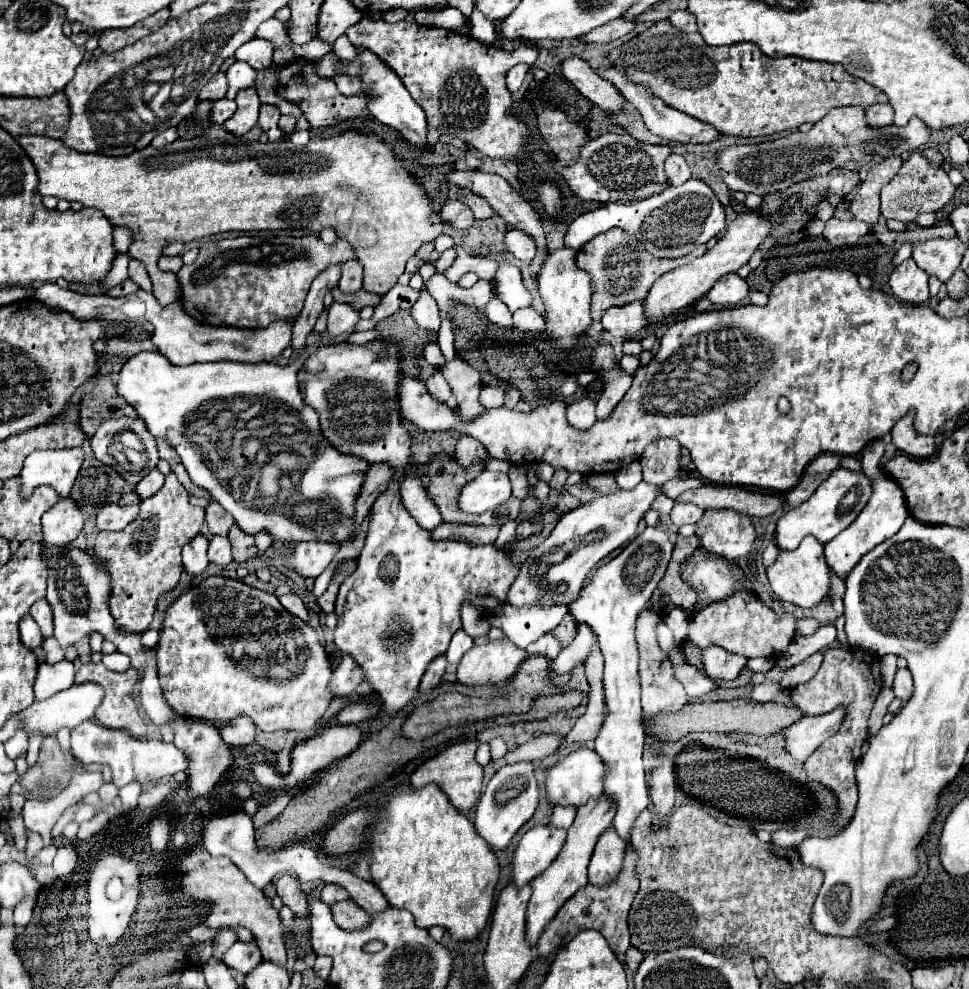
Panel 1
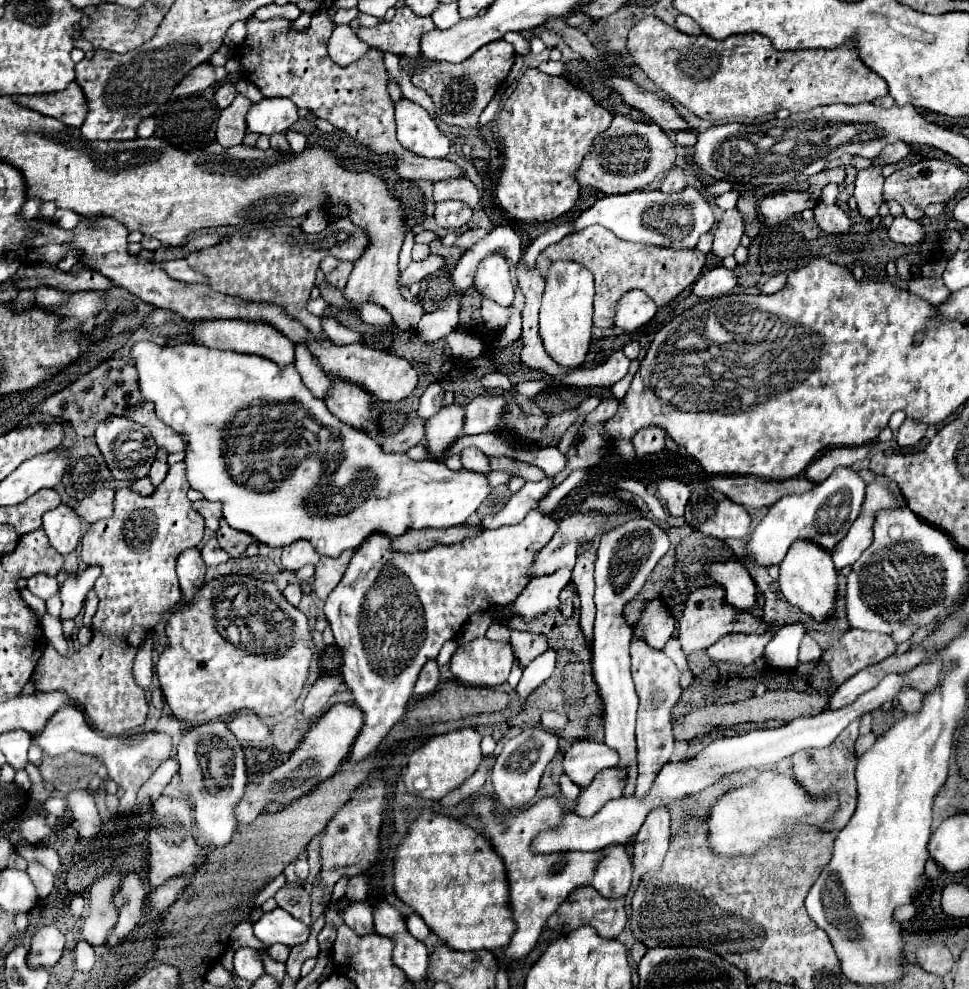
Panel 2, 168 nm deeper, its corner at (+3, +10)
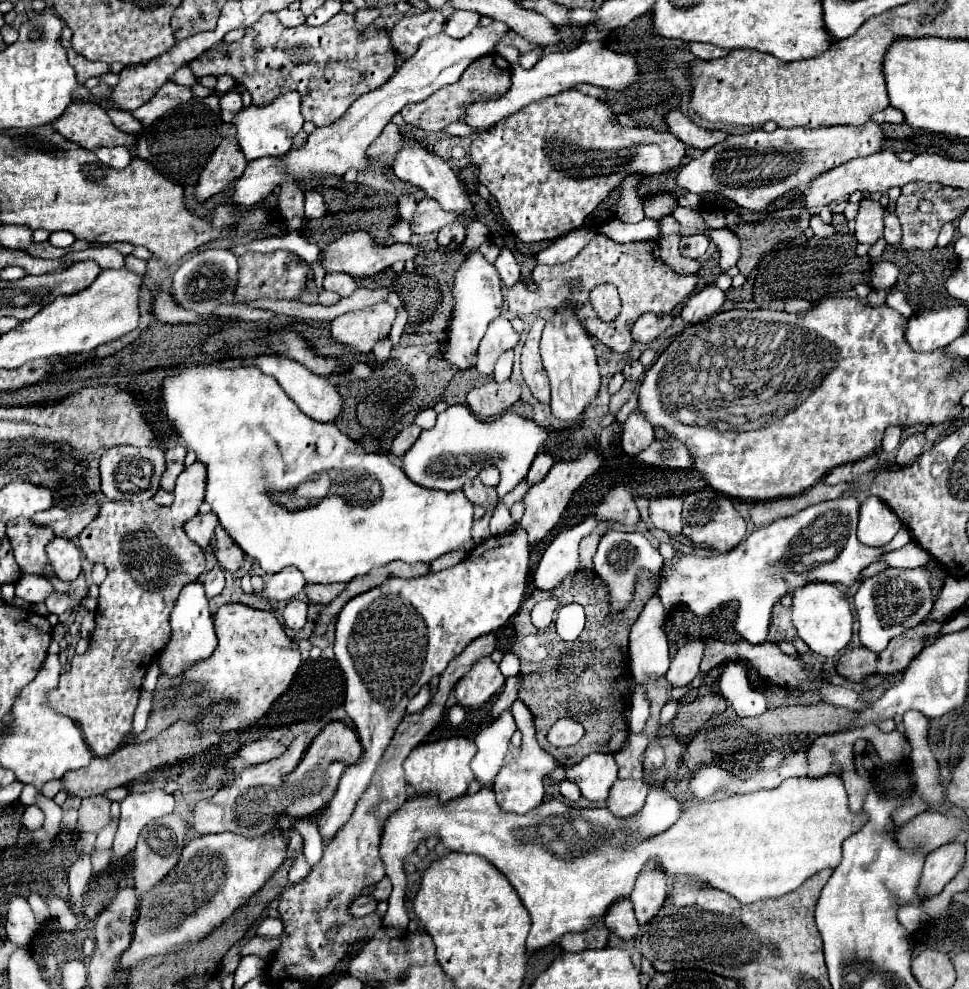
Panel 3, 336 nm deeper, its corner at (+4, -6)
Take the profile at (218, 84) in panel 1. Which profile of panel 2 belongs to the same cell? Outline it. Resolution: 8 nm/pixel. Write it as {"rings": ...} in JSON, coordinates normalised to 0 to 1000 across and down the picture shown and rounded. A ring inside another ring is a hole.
{"rings":[[[206,65],[206,69],[200,69],[180,91],[180,97],[194,97],[200,93],[208,93],[217,87],[223,85],[223,75],[221,75],[221,67],[215,65]]]}

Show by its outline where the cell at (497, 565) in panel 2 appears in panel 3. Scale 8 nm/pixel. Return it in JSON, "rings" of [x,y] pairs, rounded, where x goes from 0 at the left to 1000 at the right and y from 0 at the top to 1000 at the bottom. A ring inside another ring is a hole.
{"rings":[[[534,534],[527,540],[511,542],[496,548],[488,558],[482,560],[472,572],[455,576],[451,580],[439,580],[434,584],[404,584],[395,588],[395,593],[377,599],[375,603],[366,603],[360,607],[356,615],[350,619],[350,627],[346,629],[346,667],[354,675],[358,684],[358,704],[356,704],[356,718],[362,724],[366,738],[370,742],[375,764],[370,772],[358,777],[354,783],[350,797],[340,811],[340,815],[331,821],[327,835],[333,845],[333,851],[340,851],[362,827],[368,809],[379,799],[387,777],[401,754],[408,736],[418,724],[418,716],[422,708],[439,694],[447,684],[455,684],[461,671],[472,665],[482,651],[490,645],[515,637],[538,613],[542,607],[546,584],[546,550],[544,540]]]}

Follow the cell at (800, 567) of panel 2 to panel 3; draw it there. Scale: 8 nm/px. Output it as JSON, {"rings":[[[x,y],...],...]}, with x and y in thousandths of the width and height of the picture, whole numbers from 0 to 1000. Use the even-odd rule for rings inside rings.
{"rings":[[[833,590],[818,599],[818,631],[825,645],[843,663],[858,665],[872,657],[880,643],[880,621],[872,601],[862,590]]]}

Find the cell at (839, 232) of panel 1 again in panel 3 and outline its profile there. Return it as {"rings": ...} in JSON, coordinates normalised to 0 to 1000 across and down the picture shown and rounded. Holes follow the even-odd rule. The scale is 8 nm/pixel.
{"rings":[[[839,218],[835,229],[837,229],[837,233],[841,235],[841,239],[845,239],[845,241],[851,241],[851,239],[858,239],[858,237],[860,237],[860,226],[847,224],[845,218]]]}

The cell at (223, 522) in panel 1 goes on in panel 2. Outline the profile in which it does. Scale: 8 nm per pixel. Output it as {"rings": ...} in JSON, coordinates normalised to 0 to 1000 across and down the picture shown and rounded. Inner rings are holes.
{"rings":[[[202,506],[198,508],[198,514],[208,520],[211,528],[213,528],[213,534],[217,536],[225,536],[225,528],[229,524],[229,510],[227,508],[217,508],[217,506]]]}

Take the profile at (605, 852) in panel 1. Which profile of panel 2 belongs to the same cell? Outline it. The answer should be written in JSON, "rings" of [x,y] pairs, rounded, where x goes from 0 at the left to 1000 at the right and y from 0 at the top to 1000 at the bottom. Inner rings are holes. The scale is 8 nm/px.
{"rings":[[[630,853],[619,859],[623,866],[613,878],[611,898],[621,906],[646,906],[652,894],[652,870],[644,853]]]}

